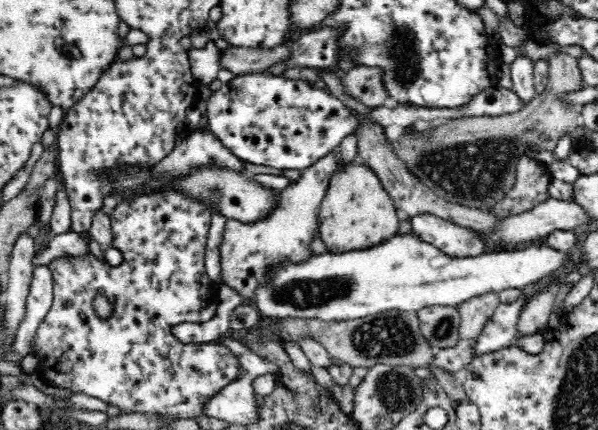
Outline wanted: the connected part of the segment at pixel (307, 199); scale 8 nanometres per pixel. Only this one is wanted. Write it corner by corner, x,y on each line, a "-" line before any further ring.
331,153
302,170
301,178
280,190
274,208
264,218
253,223
227,220
219,246
222,284
237,291
247,302
255,300
256,290
269,282
267,277
273,265
283,261
301,263
314,256
309,245
319,236
317,219
320,205
339,161

